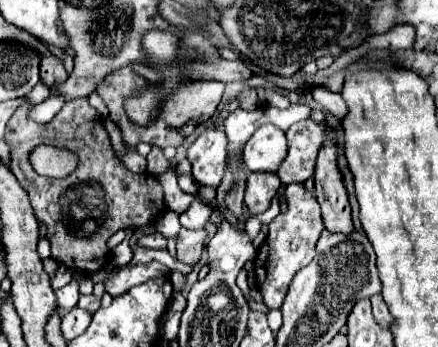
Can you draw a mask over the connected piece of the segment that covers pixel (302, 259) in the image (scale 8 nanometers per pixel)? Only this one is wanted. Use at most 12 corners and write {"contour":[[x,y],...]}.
{"contour":[[292,183],[286,209],[254,259],[266,305],[282,305],[314,259],[324,221],[312,191]]}

